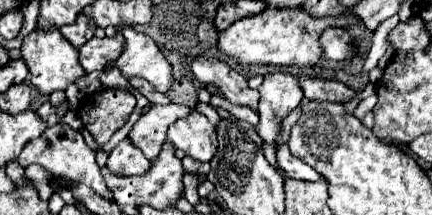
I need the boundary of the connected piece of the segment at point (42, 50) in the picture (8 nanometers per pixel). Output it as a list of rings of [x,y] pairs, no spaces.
[[[34,30],[30,32],[22,42],[22,58],[30,70],[30,82],[44,94],[50,96],[56,90],[66,90],[70,84],[74,84],[78,78],[82,78],[86,72],[82,70],[78,62],[78,50],[62,38],[58,30]]]

